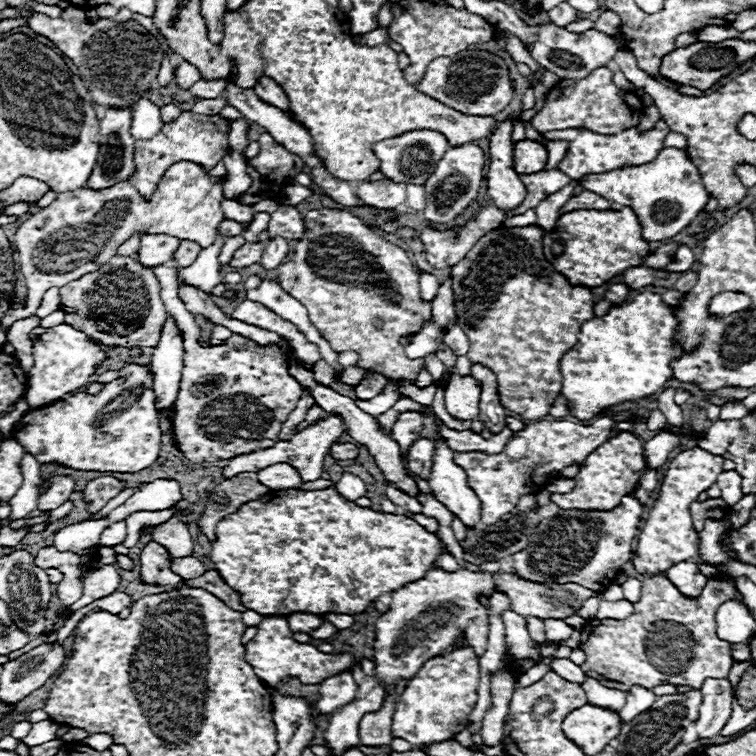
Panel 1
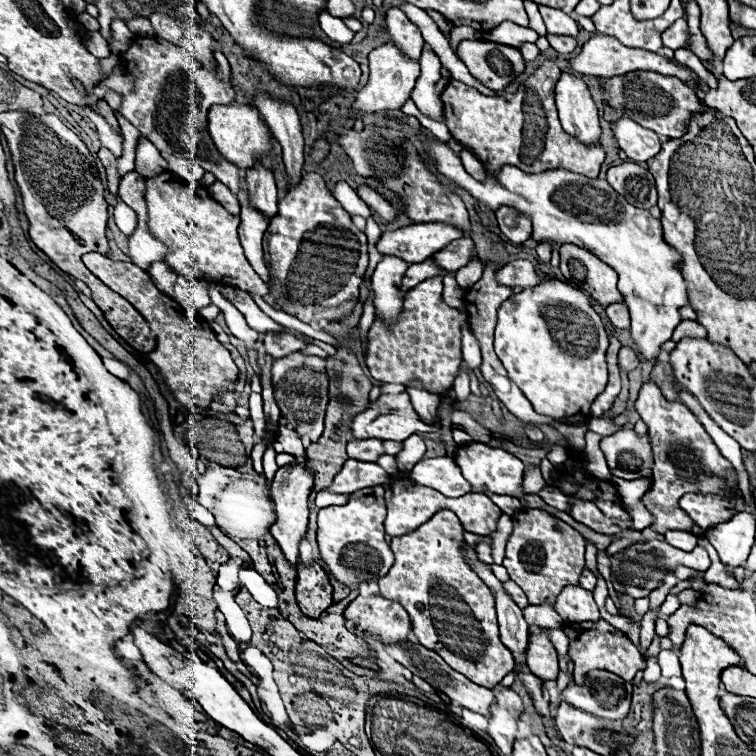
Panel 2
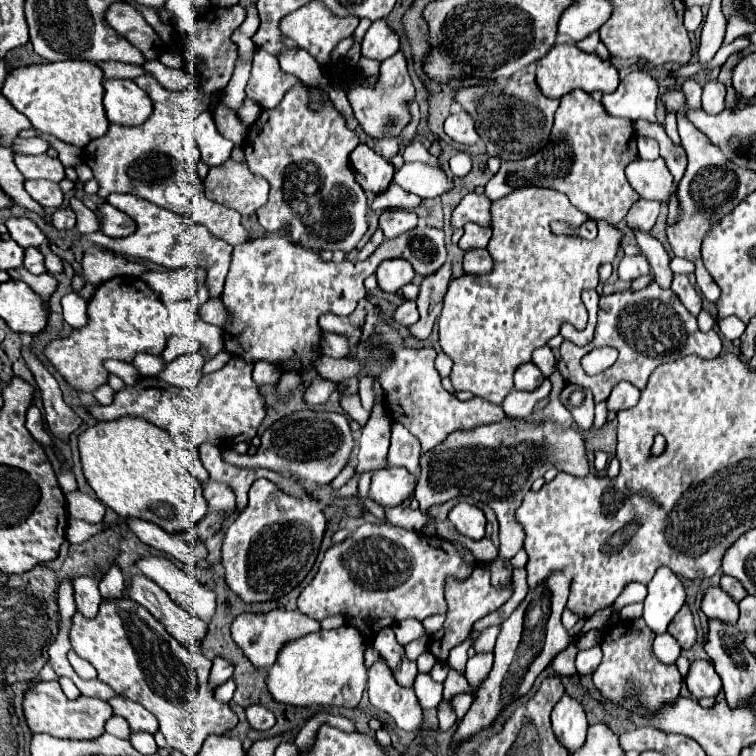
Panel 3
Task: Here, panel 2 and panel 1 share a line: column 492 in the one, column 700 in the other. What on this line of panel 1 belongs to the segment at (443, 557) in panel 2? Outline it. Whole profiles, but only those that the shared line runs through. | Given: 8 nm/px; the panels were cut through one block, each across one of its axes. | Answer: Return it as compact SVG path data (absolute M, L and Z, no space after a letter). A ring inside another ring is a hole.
M652 576L642 582L642 598L634 604L634 614L628 616L626 620L612 622L610 618L598 620L590 618L582 626L580 634L580 650L586 654L584 662L584 674L590 678L596 678L604 686L612 686L618 690L628 692L632 686L644 686L652 690L654 686L660 684L682 684L682 686L692 686L700 688L700 684L706 678L726 678L730 668L732 668L732 656L730 656L730 644L724 644L716 636L716 622L714 614L724 600L742 600L740 592L736 586L732 586L726 580L712 578L704 586L702 594L696 600L684 598L678 588L666 578L666 576Z

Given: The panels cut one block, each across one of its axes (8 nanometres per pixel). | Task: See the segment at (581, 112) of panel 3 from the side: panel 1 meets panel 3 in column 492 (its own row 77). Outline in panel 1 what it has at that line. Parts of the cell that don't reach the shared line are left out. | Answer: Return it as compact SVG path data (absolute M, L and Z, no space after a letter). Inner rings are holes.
M182 62L182 64L176 68L174 74L176 74L176 84L178 84L180 88L184 88L184 90L188 90L194 82L200 80L198 68L192 66L192 64L188 64L188 62Z

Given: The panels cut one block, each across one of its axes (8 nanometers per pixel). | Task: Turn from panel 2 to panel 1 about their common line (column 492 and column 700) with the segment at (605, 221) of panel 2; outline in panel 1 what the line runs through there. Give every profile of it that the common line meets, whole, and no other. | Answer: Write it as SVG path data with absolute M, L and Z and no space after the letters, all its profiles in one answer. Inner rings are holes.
M662 148L658 156L648 164L584 176L580 184L586 190L604 196L610 202L612 210L630 206L638 216L642 236L648 242L662 242L674 238L698 216L698 212L710 200L706 188L700 184L698 168L692 164L688 154L678 148Z

